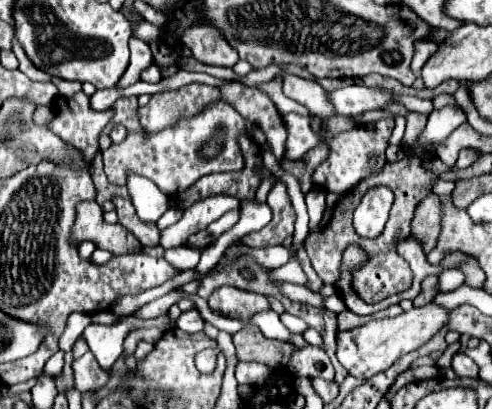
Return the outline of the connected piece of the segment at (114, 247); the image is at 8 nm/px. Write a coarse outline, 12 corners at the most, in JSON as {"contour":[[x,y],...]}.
{"contour":[[95,200],[78,203],[70,243],[92,241],[114,257],[153,248],[120,223],[108,224]]}

